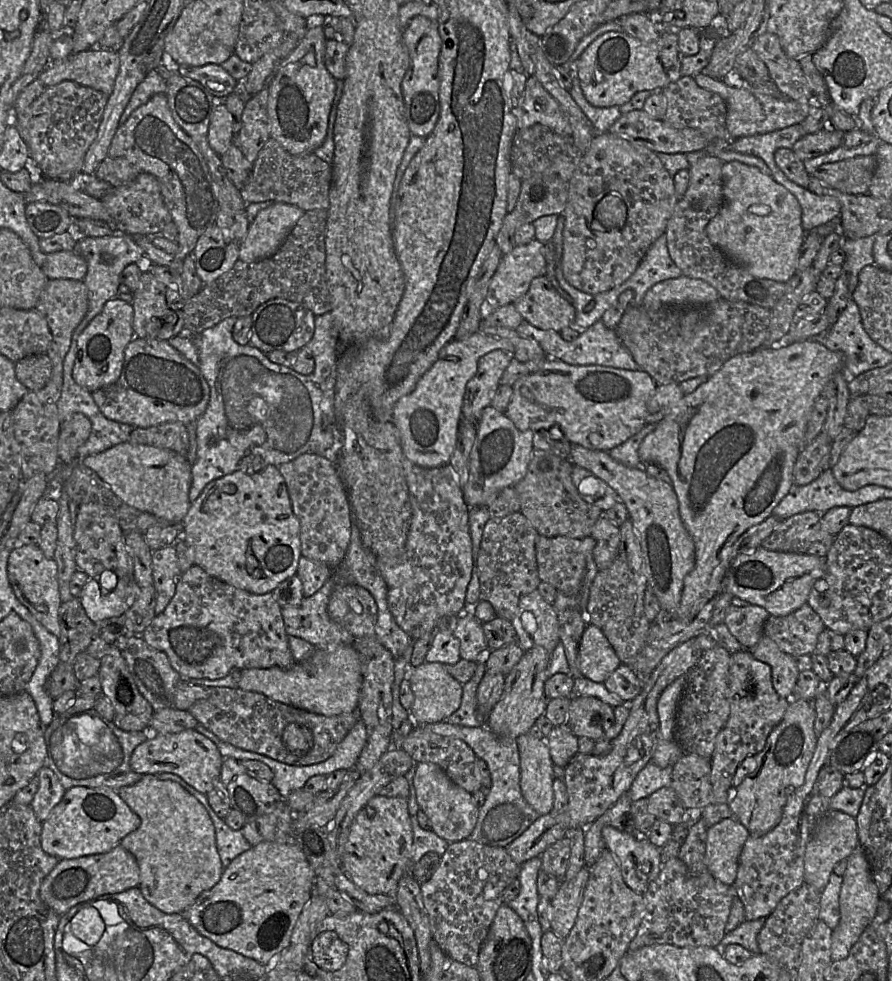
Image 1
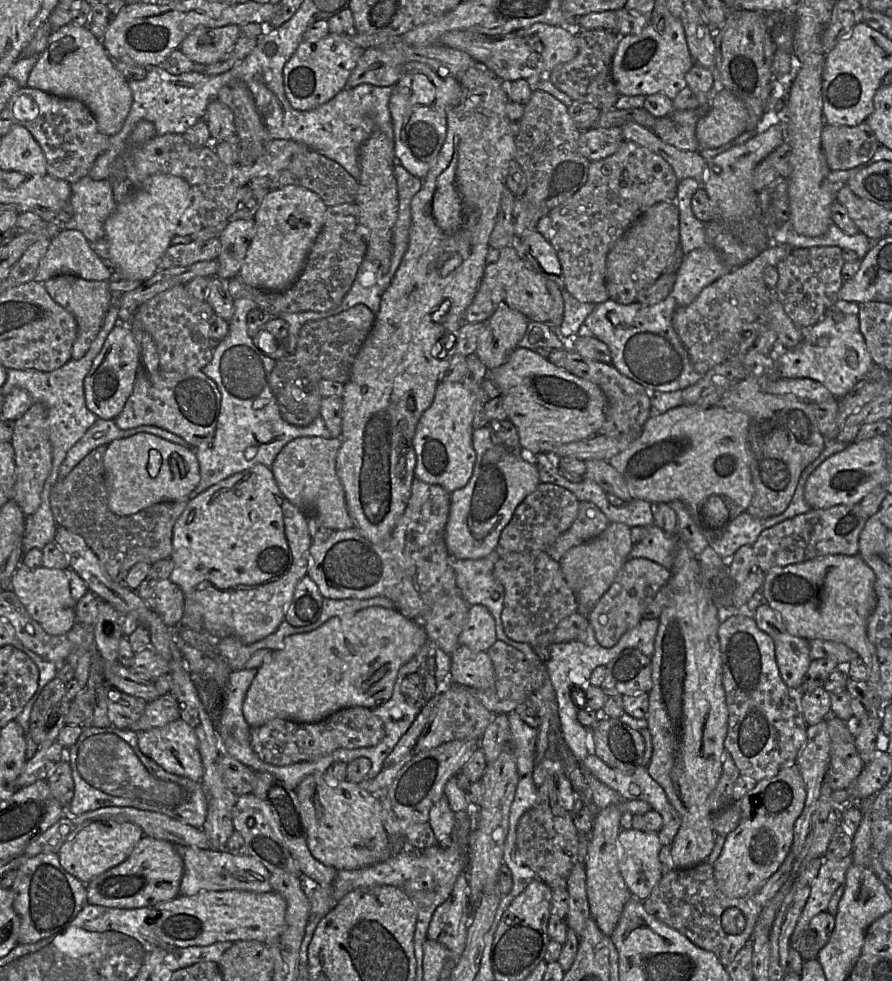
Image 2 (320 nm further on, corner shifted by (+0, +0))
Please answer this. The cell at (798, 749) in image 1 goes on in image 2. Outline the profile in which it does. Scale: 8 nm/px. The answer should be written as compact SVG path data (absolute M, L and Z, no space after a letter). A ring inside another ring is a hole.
M796 763L784 765L779 773L756 783L738 805L741 820L738 827L725 837L723 849L713 865L716 883L721 892L730 898L742 898L758 890L783 864L791 850L794 826L801 815L807 792L802 775Z

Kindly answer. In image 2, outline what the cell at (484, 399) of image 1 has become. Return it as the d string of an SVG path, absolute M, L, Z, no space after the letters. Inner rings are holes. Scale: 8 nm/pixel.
M502 302L485 322L475 355L488 370L501 366L518 347L527 331L529 321L523 313Z

